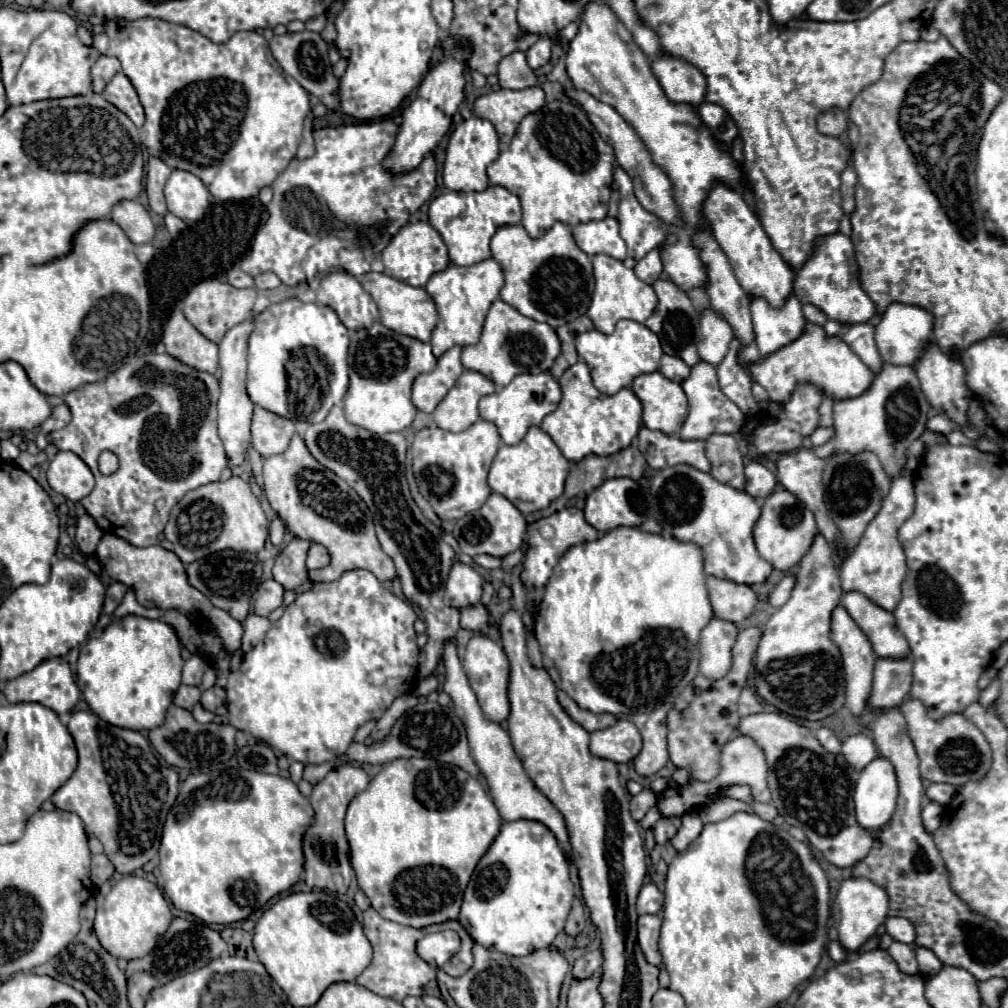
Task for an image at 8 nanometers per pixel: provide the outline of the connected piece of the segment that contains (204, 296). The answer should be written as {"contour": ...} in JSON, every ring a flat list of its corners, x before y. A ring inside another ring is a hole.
{"contour":[[206,279,198,283,182,301,182,309,186,319,210,341,220,343,224,333,232,327,236,327,240,321,246,321,252,315,252,305,256,301,256,289,236,289,228,283,222,283,218,279]]}

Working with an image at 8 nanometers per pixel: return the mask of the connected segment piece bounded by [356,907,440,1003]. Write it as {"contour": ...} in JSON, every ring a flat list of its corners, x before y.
{"contour":[[372,907,366,909,364,911,364,935,374,947,374,957,372,957,372,963,366,967,366,971,356,979,356,983,374,991,376,995,390,997,398,1003,408,995,422,995,426,985,432,979,436,979,436,969,432,969,424,959,416,955,416,941,418,941,418,933,434,933,438,929,440,925,430,925,424,929,398,925,394,921,380,917,376,909]]}

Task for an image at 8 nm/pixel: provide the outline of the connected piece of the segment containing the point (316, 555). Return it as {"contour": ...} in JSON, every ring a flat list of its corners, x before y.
{"contour":[[314,543,314,545,310,547,310,551,308,551,308,561,306,561,308,569,320,569,320,567,328,565,328,561,330,561,328,549,324,549,324,545]]}

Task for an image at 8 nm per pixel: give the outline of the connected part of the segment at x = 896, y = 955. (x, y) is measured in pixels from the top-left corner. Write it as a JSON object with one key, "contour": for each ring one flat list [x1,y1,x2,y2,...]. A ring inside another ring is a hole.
{"contour":[[892,941,892,945,888,947,888,953,892,955,892,959,898,963,898,967,904,973,918,973,918,963,916,963,916,953,912,945,904,945,900,941]]}

